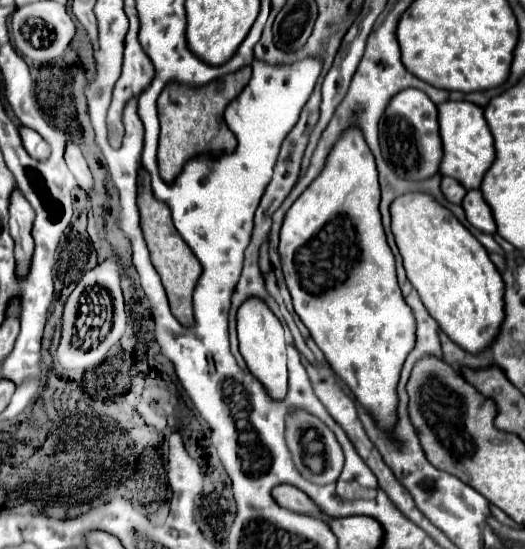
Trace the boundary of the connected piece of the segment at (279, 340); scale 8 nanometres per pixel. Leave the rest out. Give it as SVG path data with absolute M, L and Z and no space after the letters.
M252 297L250 301L244 301L240 305L236 313L236 325L238 325L240 353L246 359L250 373L268 389L268 393L274 399L282 399L286 395L288 373L286 373L286 339L278 317L270 311L270 307L264 301Z

